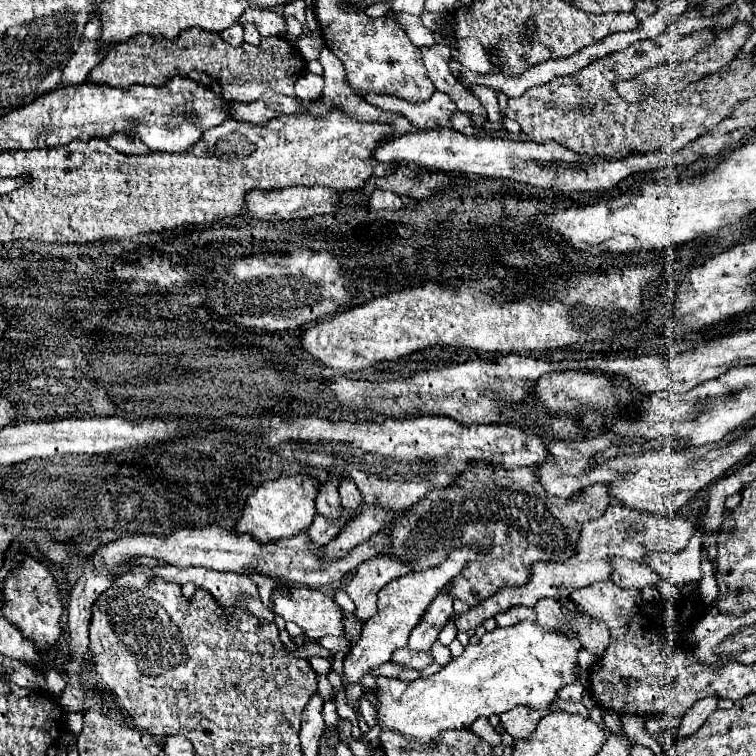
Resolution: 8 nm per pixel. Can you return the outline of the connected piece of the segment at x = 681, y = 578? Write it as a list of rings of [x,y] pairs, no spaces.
[[[697,532],[685,550],[677,554],[657,552],[657,556],[649,556],[649,568],[653,568],[661,578],[679,588],[699,582],[703,578],[703,572],[701,572],[701,540],[697,540]]]

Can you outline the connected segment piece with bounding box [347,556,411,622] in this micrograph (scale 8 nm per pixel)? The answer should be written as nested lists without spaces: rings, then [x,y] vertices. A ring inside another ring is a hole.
[[[379,556],[377,560],[369,560],[369,564],[359,564],[347,584],[347,594],[357,606],[357,618],[361,622],[369,620],[369,616],[377,612],[379,590],[407,572],[411,572],[411,568],[391,556]]]

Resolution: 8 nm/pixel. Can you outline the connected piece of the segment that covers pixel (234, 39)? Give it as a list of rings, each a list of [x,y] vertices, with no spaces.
[[[235,24],[233,28],[227,28],[225,32],[221,32],[221,38],[225,42],[229,42],[231,46],[241,46],[243,44],[243,26]]]

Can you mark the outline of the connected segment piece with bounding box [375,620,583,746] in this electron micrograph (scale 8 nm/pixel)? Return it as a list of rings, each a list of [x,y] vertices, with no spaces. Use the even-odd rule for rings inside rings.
[[[529,620],[509,628],[495,628],[487,632],[479,644],[469,644],[461,658],[451,660],[431,678],[403,682],[379,676],[379,694],[375,694],[381,702],[377,708],[379,726],[383,730],[397,730],[429,746],[443,730],[469,728],[479,716],[501,716],[515,706],[545,708],[557,698],[563,686],[577,680],[575,670],[579,666],[577,654],[581,648],[583,644],[577,632],[547,632]]]

